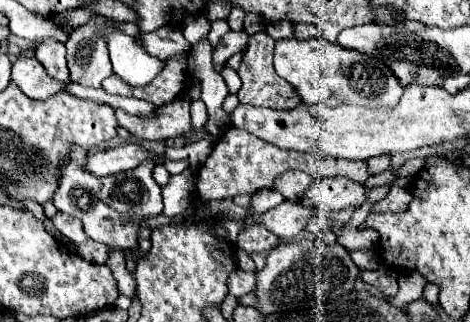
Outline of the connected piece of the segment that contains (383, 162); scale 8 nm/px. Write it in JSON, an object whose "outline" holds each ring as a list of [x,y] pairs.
{"outline":[[[377,155],[377,157],[373,157],[373,159],[367,161],[369,171],[371,171],[373,175],[379,175],[381,171],[385,171],[385,169],[389,167],[389,163],[391,163],[391,157],[389,157],[389,155]]]}

